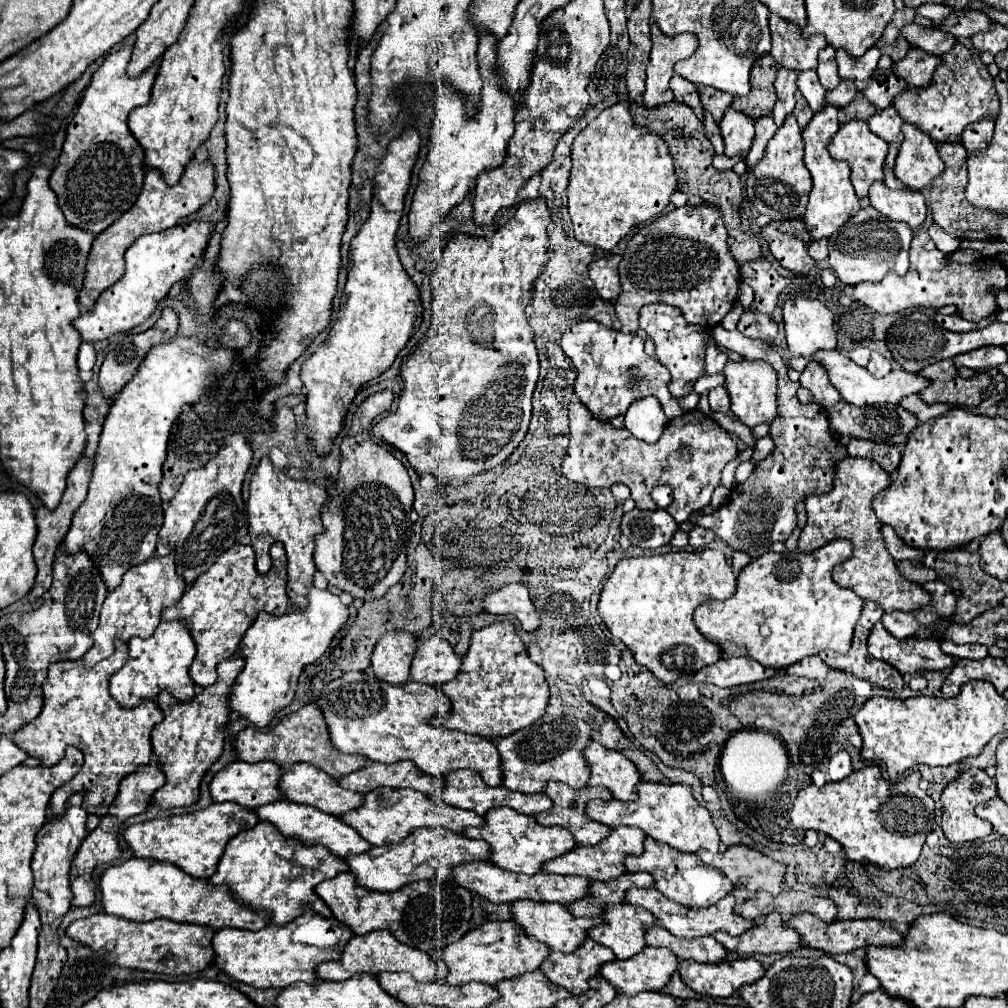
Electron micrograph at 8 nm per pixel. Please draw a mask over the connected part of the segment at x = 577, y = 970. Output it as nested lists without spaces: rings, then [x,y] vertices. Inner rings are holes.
[[[588,938],[574,954],[550,952],[540,970],[552,984],[564,986],[574,996],[580,996],[588,990],[588,980],[600,972],[602,964],[614,958],[616,956],[612,954],[612,950]]]

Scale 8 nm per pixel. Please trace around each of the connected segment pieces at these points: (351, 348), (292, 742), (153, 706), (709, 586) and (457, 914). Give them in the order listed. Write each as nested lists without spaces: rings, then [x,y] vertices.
[[[406,128],[400,138],[390,142],[388,154],[378,166],[380,174],[376,174],[376,200],[380,206],[372,206],[370,218],[364,222],[356,238],[350,246],[350,268],[348,268],[348,280],[344,286],[344,302],[340,306],[336,324],[332,326],[326,342],[318,346],[318,350],[304,362],[302,366],[302,382],[306,386],[306,422],[304,430],[310,438],[310,448],[316,456],[326,456],[332,450],[332,442],[342,430],[346,412],[356,398],[362,384],[378,378],[384,370],[388,370],[398,356],[398,352],[406,346],[406,342],[412,338],[412,334],[422,324],[422,304],[420,294],[406,270],[402,268],[396,252],[396,230],[398,222],[402,218],[404,210],[404,194],[410,186],[410,170],[416,162],[420,150],[420,136],[414,128]]]
[[[306,704],[300,710],[284,716],[280,724],[276,724],[276,728],[270,728],[266,732],[256,728],[244,728],[236,738],[236,752],[238,758],[244,762],[272,760],[282,768],[288,768],[296,762],[310,762],[320,770],[328,772],[332,778],[342,778],[344,774],[352,774],[368,764],[368,758],[360,754],[344,754],[332,746],[328,726],[316,704]]]
[[[116,642],[116,650],[110,658],[98,662],[94,668],[84,668],[82,660],[62,660],[48,668],[44,682],[44,708],[38,718],[12,734],[12,740],[32,758],[38,758],[42,766],[56,764],[68,746],[80,748],[84,754],[84,766],[72,780],[58,788],[51,796],[53,817],[63,814],[71,795],[84,794],[84,810],[102,818],[108,812],[110,802],[118,794],[118,784],[124,776],[136,772],[138,766],[148,764],[152,758],[150,732],[164,718],[156,702],[142,702],[138,708],[120,708],[108,692],[108,680],[118,672],[128,658],[128,646]]]
[[[706,548],[697,552],[675,551],[670,552],[670,554],[658,554],[658,556],[622,558],[622,560],[616,564],[614,572],[610,574],[610,578],[606,580],[604,590],[600,592],[598,614],[600,614],[600,618],[604,620],[606,628],[612,632],[612,636],[614,636],[614,638],[618,638],[618,640],[622,640],[622,642],[630,648],[630,652],[634,654],[634,660],[636,660],[638,664],[646,666],[646,668],[648,668],[648,670],[650,670],[656,678],[660,678],[662,682],[676,682],[678,678],[682,678],[682,676],[692,676],[692,674],[696,674],[700,668],[704,668],[704,666],[714,664],[716,660],[720,660],[720,648],[718,648],[718,646],[714,646],[712,642],[708,642],[708,640],[706,640],[706,638],[698,632],[698,628],[696,628],[696,624],[694,624],[694,620],[692,620],[692,614],[694,614],[694,610],[696,610],[702,602],[706,602],[708,598],[730,598],[730,596],[734,594],[734,590],[736,590],[736,574],[732,572],[732,566],[728,564],[728,560],[724,558],[724,554],[722,554],[720,550]]]
[[[350,872],[338,874],[316,886],[316,894],[332,910],[334,918],[346,924],[354,934],[368,934],[374,930],[392,932],[402,944],[424,952],[436,952],[460,940],[472,928],[472,896],[466,888],[454,882],[422,880],[412,882],[396,892],[372,892],[358,886]]]

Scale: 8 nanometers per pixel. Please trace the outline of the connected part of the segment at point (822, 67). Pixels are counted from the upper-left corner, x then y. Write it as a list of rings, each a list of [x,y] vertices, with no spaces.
[[[826,46],[824,50],[820,50],[818,54],[818,78],[820,78],[820,84],[826,88],[826,90],[832,90],[834,86],[838,86],[840,82],[840,76],[838,76],[838,66],[836,66],[836,60],[834,60],[834,52],[832,46]]]

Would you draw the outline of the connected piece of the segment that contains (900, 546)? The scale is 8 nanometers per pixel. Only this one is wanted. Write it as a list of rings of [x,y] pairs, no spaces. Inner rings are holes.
[[[882,526],[880,532],[882,532],[882,540],[886,544],[886,550],[894,560],[920,560],[922,558],[924,552],[906,546],[890,526]]]

